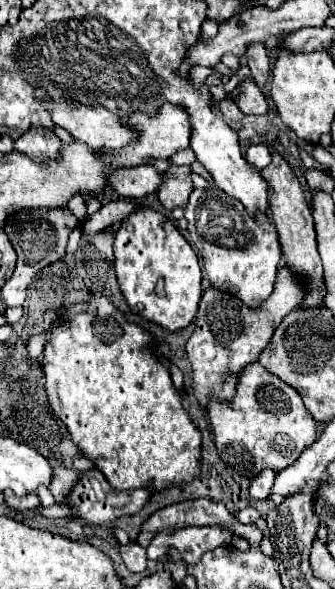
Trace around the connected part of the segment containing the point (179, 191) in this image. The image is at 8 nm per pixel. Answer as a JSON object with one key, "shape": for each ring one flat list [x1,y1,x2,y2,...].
{"shape":[[171,166,161,178,163,178,163,182,157,190,159,204,165,210,185,208,187,200,189,200,189,194,193,190,189,166]]}

